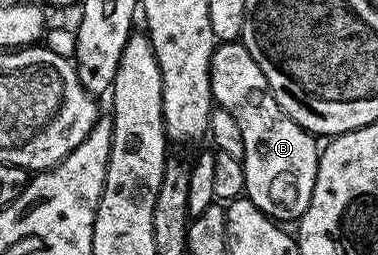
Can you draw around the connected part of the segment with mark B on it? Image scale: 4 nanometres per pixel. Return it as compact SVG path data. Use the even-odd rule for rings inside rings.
M225 41L215 46L215 54L211 60L211 96L214 104L221 109L227 109L229 115L233 115L237 119L237 127L241 127L241 143L243 144L243 188L245 196L261 210L264 215L271 218L276 223L287 223L283 221L298 222L303 212L309 207L309 199L313 199L313 183L317 179L317 167L319 166L320 146L315 146L316 138L307 130L295 122L288 113L284 113L281 106L277 103L277 99L271 94L271 90L267 87L265 75L261 75L261 67L257 67L257 63L253 63L253 55L249 55L249 51L239 41Z

